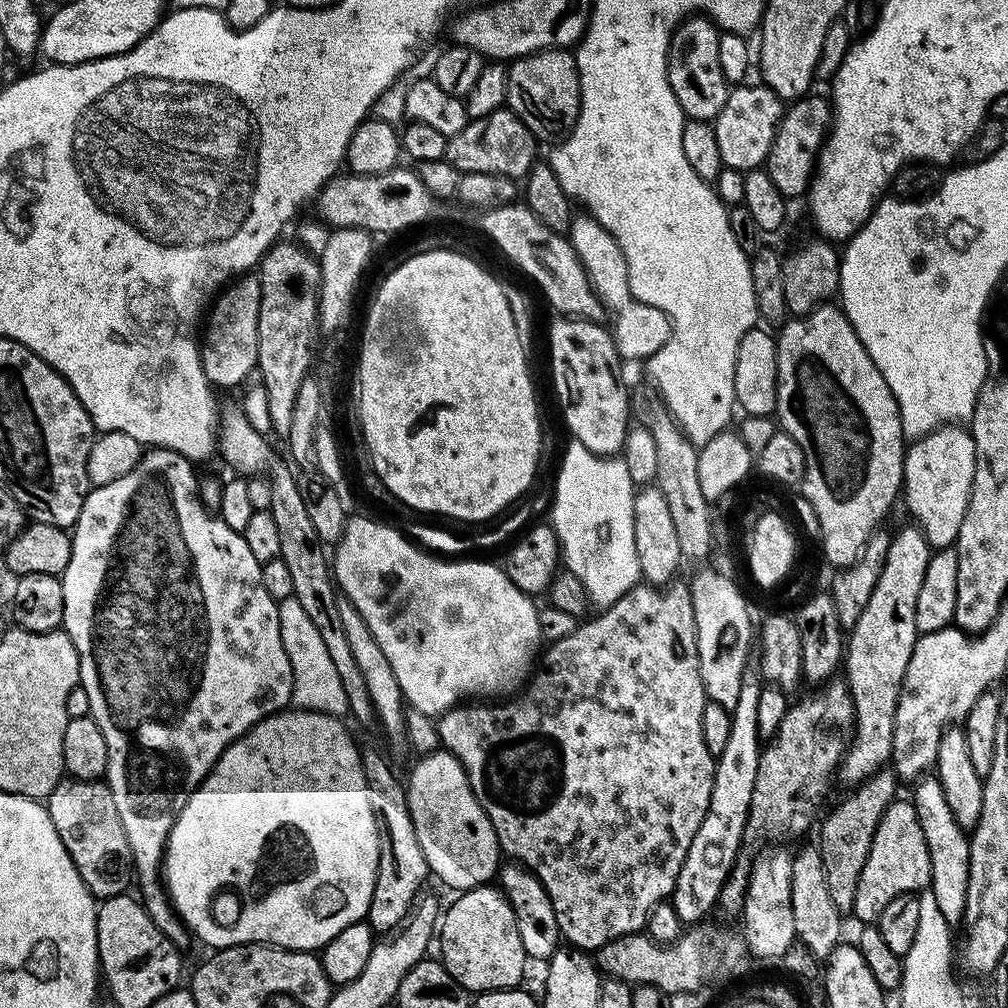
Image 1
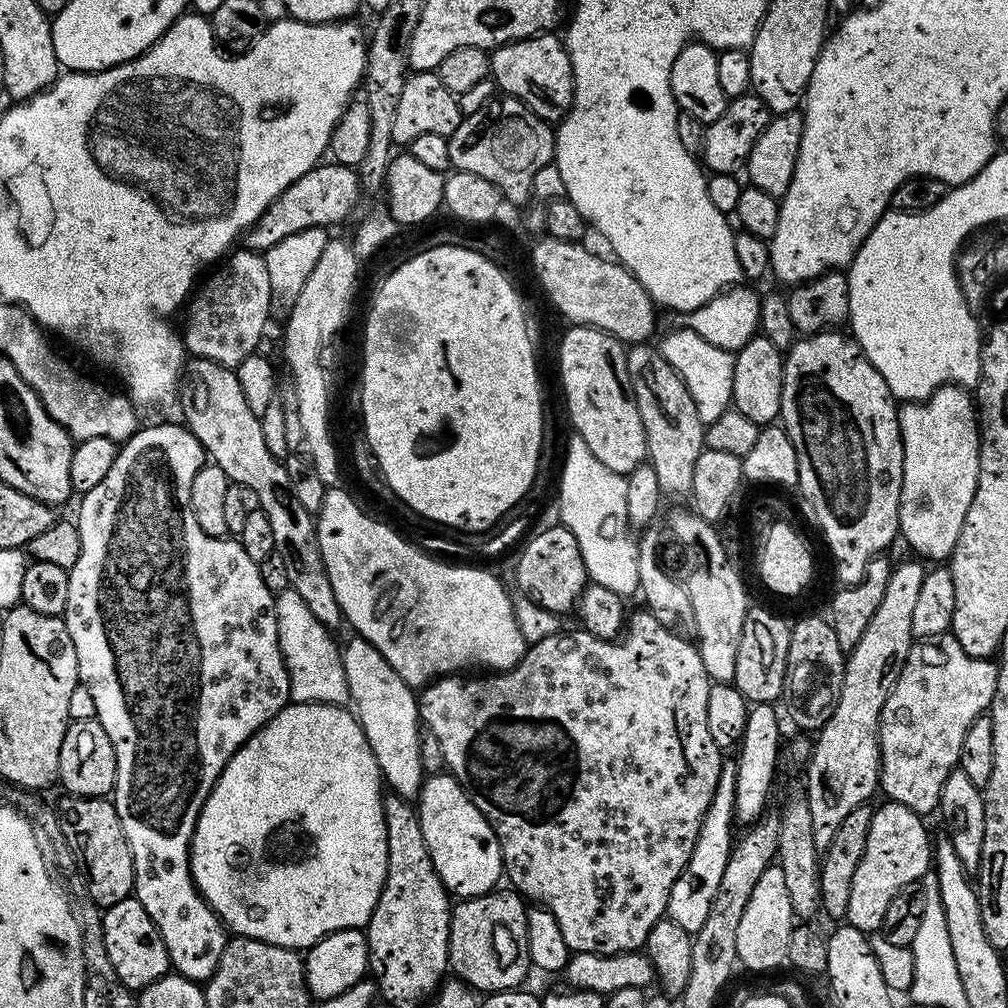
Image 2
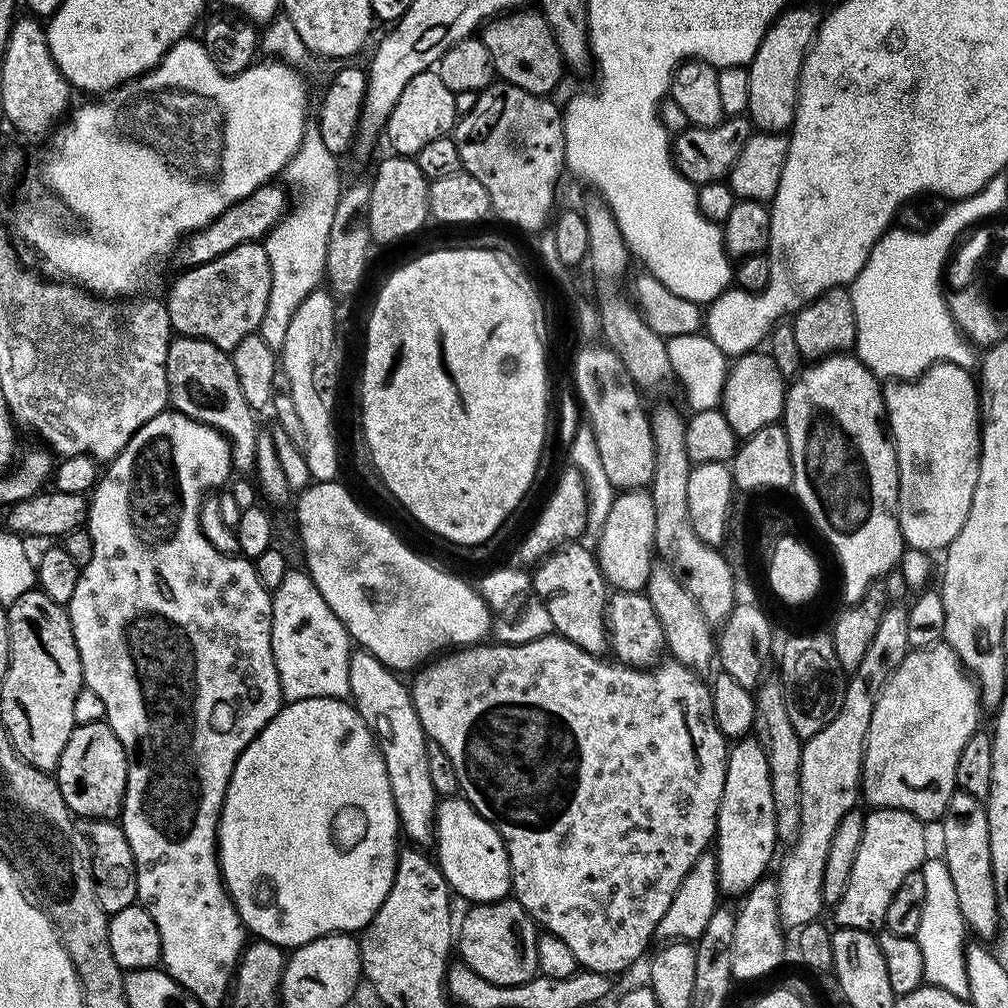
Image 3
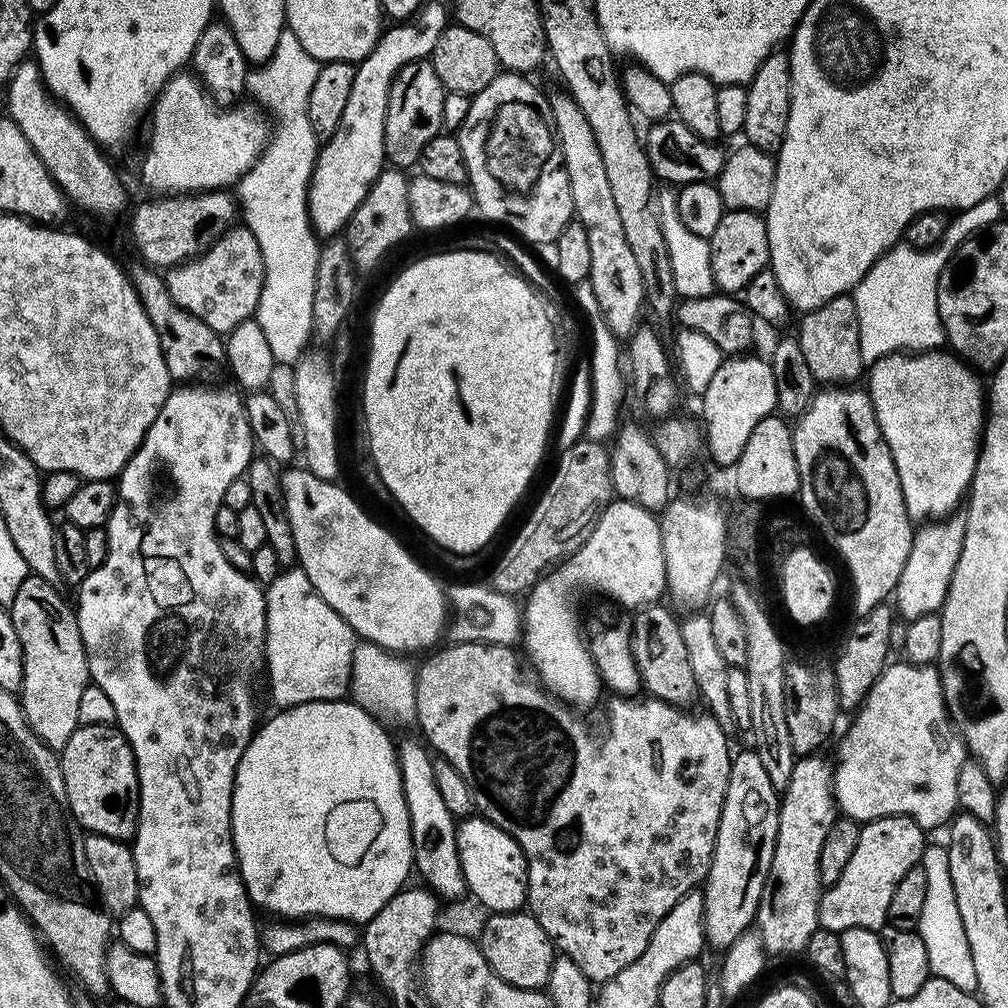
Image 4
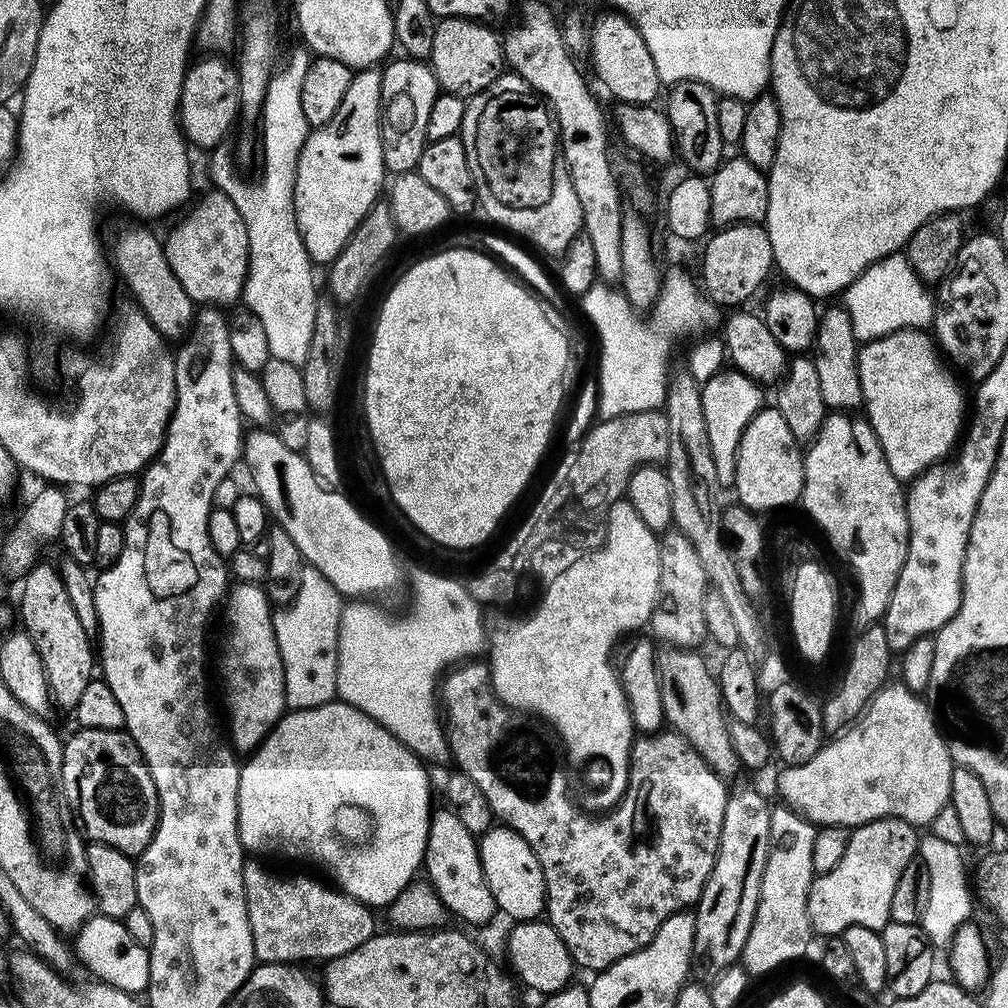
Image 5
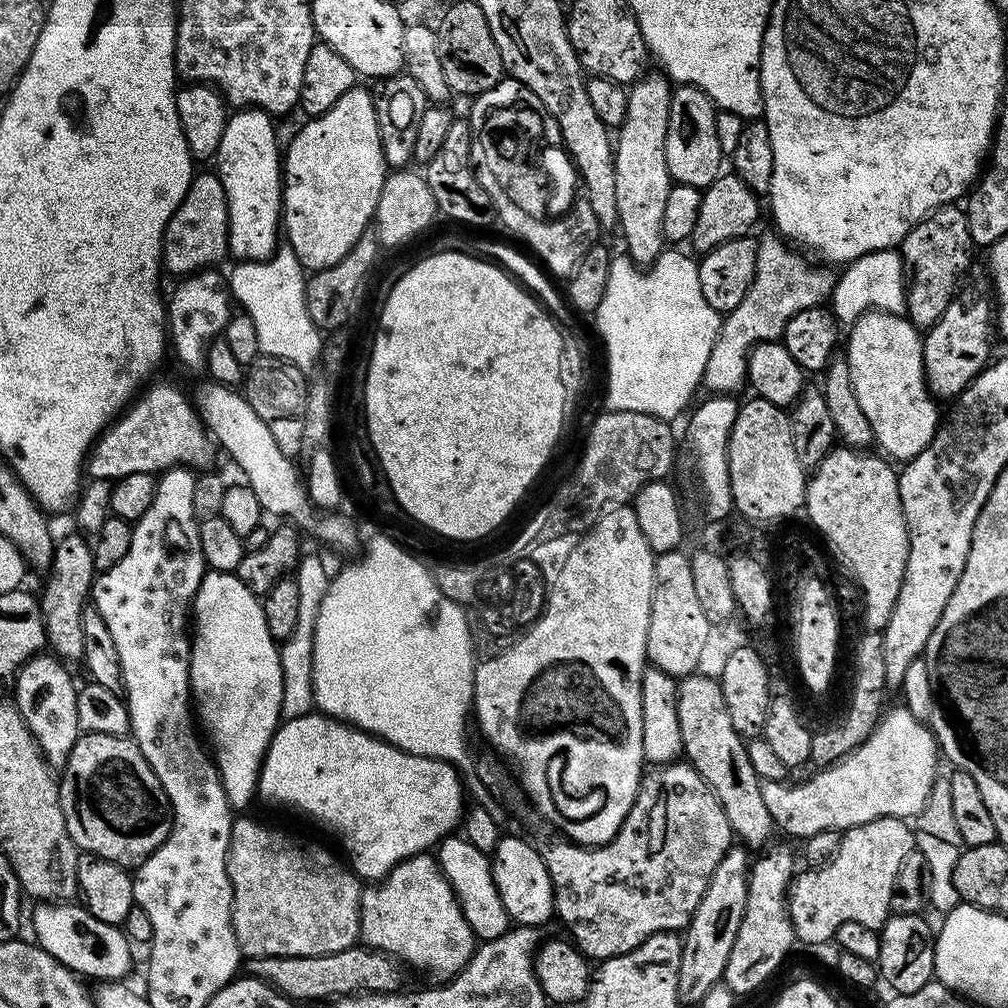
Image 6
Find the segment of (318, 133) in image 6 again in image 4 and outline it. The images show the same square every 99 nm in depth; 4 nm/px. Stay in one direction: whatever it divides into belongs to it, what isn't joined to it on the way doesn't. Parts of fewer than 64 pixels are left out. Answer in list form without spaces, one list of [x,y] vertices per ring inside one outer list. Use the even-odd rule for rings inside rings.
[[[425,3],[411,19],[393,23],[393,28],[381,35],[368,57],[356,64],[354,86],[346,101],[342,122],[338,122],[338,130],[334,130],[332,137],[323,141],[317,151],[312,180],[308,183],[308,217],[312,219],[317,237],[332,238],[343,233],[354,210],[358,210],[362,198],[366,198],[374,178],[378,178],[386,164],[384,123],[390,86],[402,66],[431,57],[438,38],[442,38],[449,24],[450,12],[445,5],[443,8],[440,4]]]

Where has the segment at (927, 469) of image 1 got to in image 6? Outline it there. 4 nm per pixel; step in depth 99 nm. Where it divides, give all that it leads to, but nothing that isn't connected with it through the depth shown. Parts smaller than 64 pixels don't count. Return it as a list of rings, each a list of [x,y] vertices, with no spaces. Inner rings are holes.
[[[873,310],[862,313],[850,325],[846,344],[847,340],[850,382],[872,427],[873,441],[877,445],[880,443],[879,451],[893,461],[913,460],[926,450],[942,420],[941,413],[936,413],[937,401],[928,391],[928,381],[924,379],[921,329],[907,315]]]

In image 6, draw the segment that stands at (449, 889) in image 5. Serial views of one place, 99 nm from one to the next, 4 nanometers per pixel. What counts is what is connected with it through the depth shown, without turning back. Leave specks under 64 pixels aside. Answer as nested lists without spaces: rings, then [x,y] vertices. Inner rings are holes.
[[[453,834],[440,841],[434,855],[440,864],[441,871],[455,890],[456,900],[460,903],[462,914],[477,941],[493,940],[506,934],[510,927],[508,911],[506,906],[502,906],[502,898],[494,882],[489,853],[478,850],[478,846],[465,840],[463,835]]]

